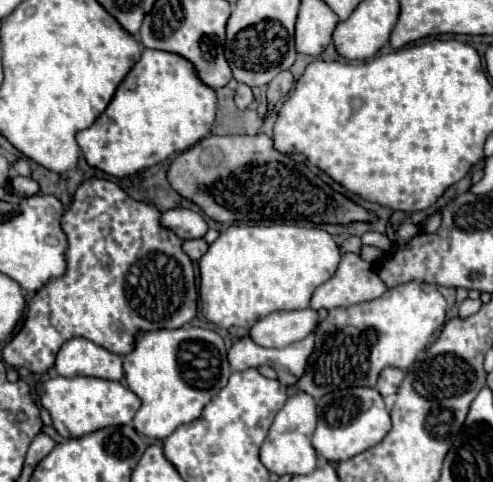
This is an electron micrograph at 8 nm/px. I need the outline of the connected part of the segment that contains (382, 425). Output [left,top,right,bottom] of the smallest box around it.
[313,387,389,463]

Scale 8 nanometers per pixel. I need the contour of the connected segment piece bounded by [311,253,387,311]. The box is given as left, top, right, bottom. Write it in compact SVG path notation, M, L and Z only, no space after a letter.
M347 253L341 257L337 273L315 289L311 297L311 309L333 309L349 307L361 301L371 301L381 297L387 285L377 277L371 263L361 261L359 255Z

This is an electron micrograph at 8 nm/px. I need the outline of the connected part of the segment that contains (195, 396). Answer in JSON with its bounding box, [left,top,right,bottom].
[123,325,231,439]

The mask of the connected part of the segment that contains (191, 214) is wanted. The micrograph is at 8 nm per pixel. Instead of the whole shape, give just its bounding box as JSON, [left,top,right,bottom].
[161,209,207,239]

